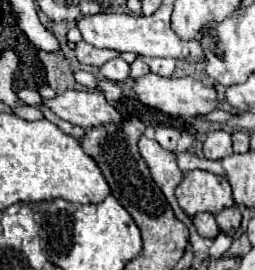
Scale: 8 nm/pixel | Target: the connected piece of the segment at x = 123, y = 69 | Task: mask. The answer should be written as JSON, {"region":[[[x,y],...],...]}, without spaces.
{"region":[[[117,56],[113,60],[109,60],[107,64],[101,66],[101,74],[107,78],[107,80],[113,80],[113,82],[121,82],[125,78],[129,78],[129,64]]]}

